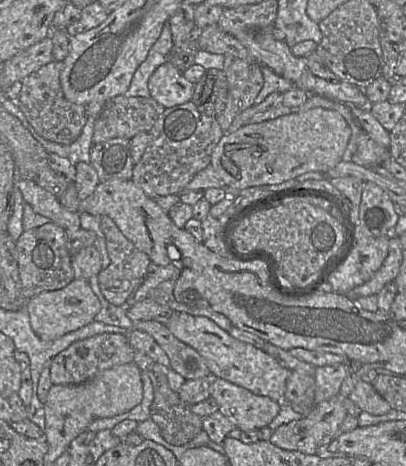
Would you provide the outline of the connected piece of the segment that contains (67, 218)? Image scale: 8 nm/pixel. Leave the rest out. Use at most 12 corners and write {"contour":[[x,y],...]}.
{"contour":[[33,181],[16,185],[25,203],[64,230],[80,228],[80,212]]}

